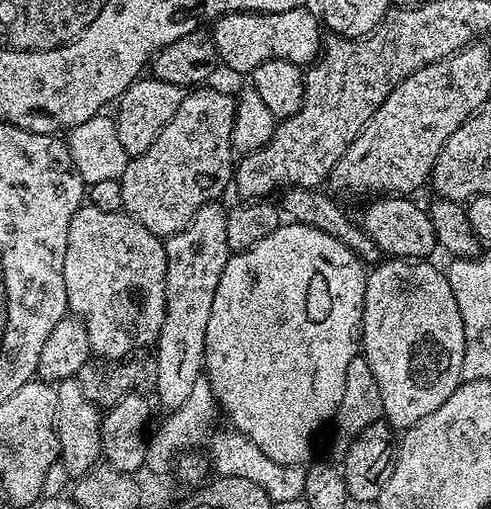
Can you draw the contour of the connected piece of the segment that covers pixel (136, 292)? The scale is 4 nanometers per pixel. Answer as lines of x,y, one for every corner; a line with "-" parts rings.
88,203
83,204
76,215
72,215
72,223
68,227
64,287
68,291
69,312
82,320
90,352
95,358
113,363
133,357
139,351
149,350
157,346
166,314
166,247
163,238
148,231
148,227
125,211
109,213

